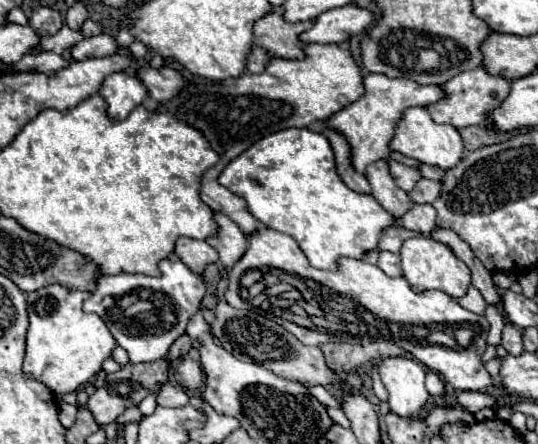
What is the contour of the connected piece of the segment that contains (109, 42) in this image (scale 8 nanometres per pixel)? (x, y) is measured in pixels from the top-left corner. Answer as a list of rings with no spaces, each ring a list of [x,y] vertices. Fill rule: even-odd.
[[[100,34],[100,36],[92,36],[86,38],[82,42],[78,42],[76,46],[72,46],[72,58],[74,60],[88,60],[88,58],[104,58],[110,54],[116,54],[120,50],[118,42],[114,36],[110,34]]]

